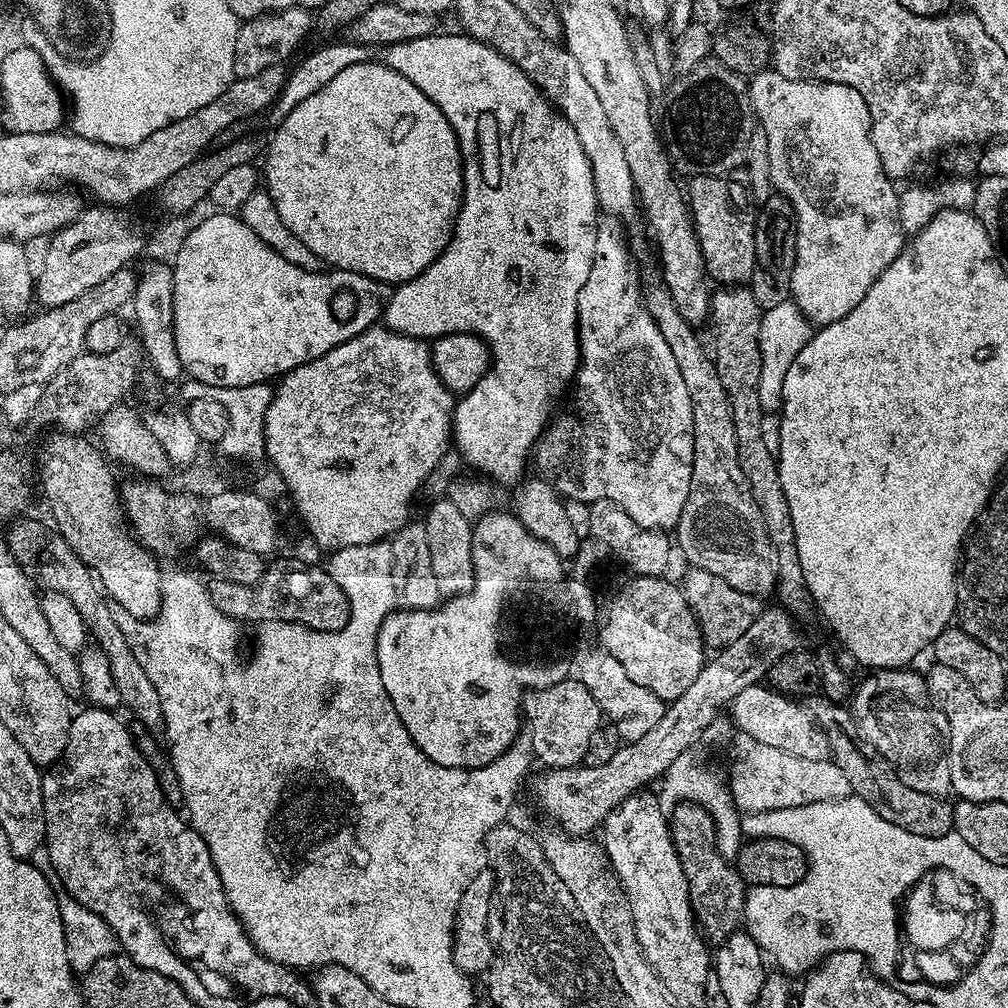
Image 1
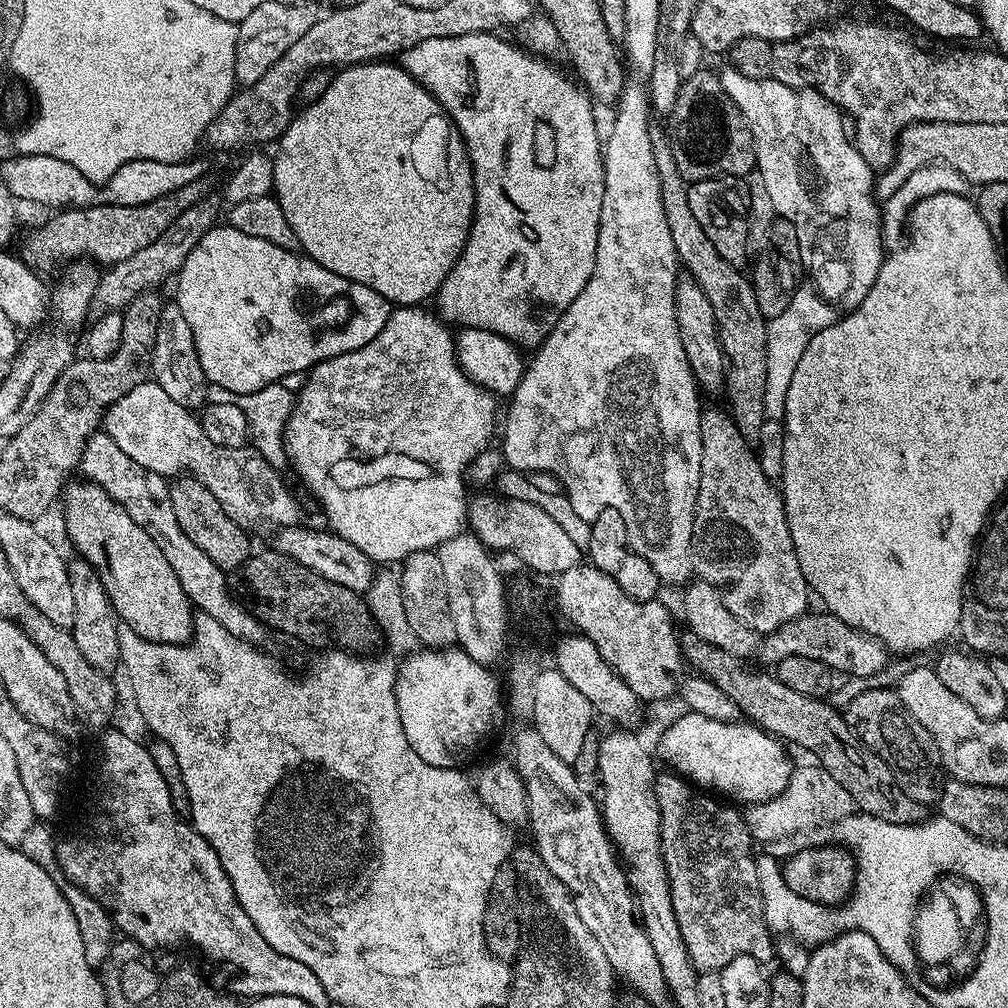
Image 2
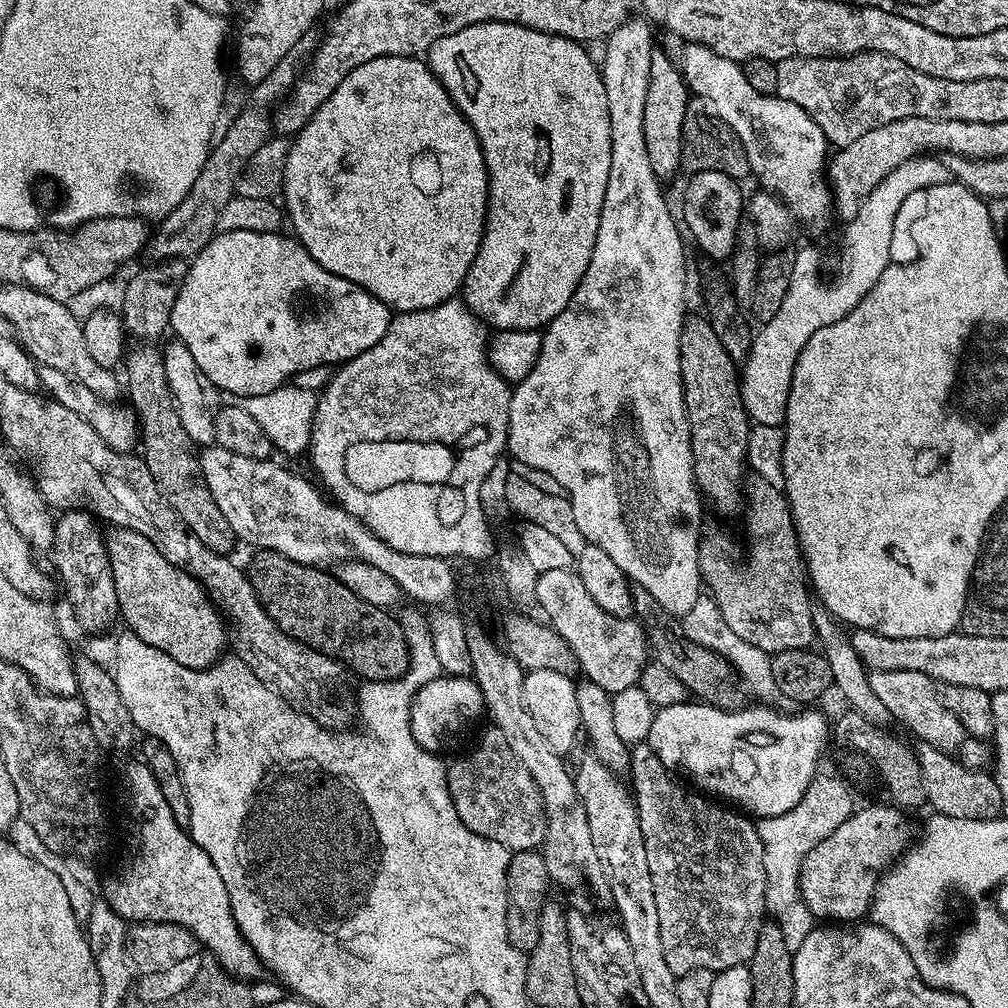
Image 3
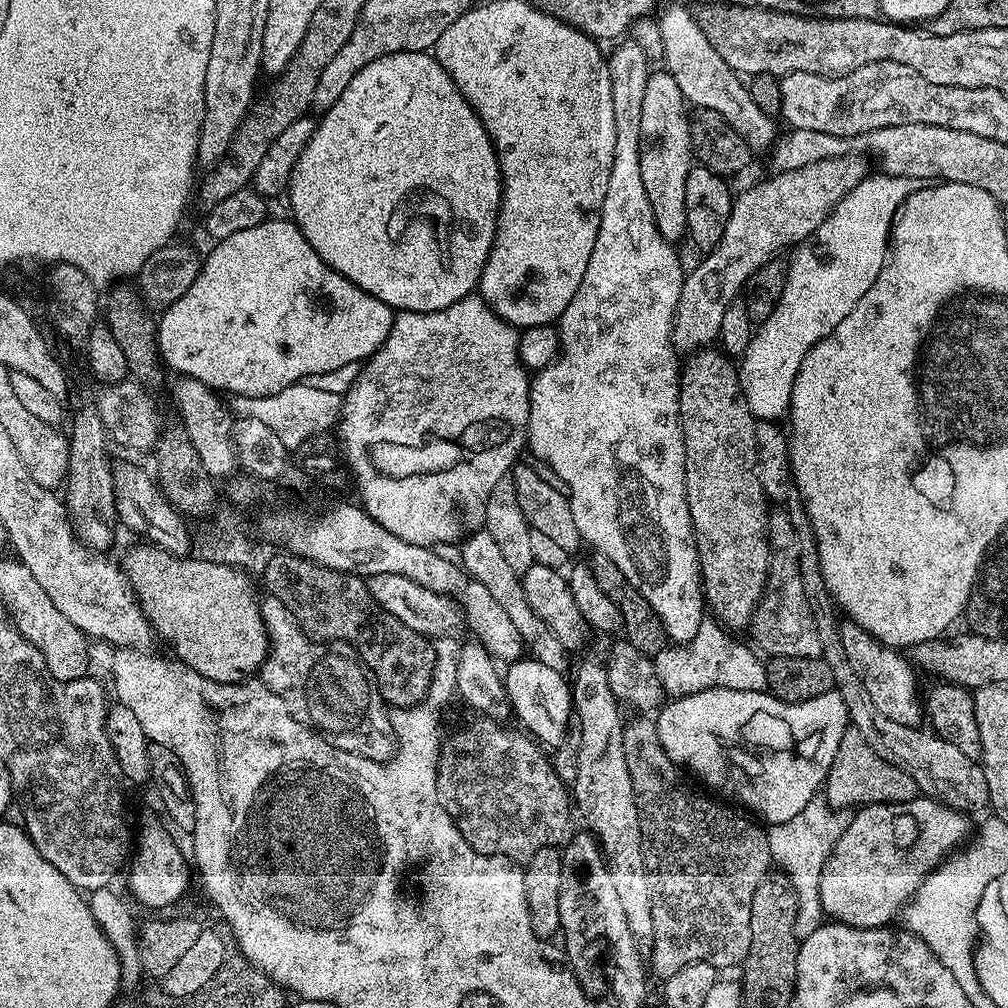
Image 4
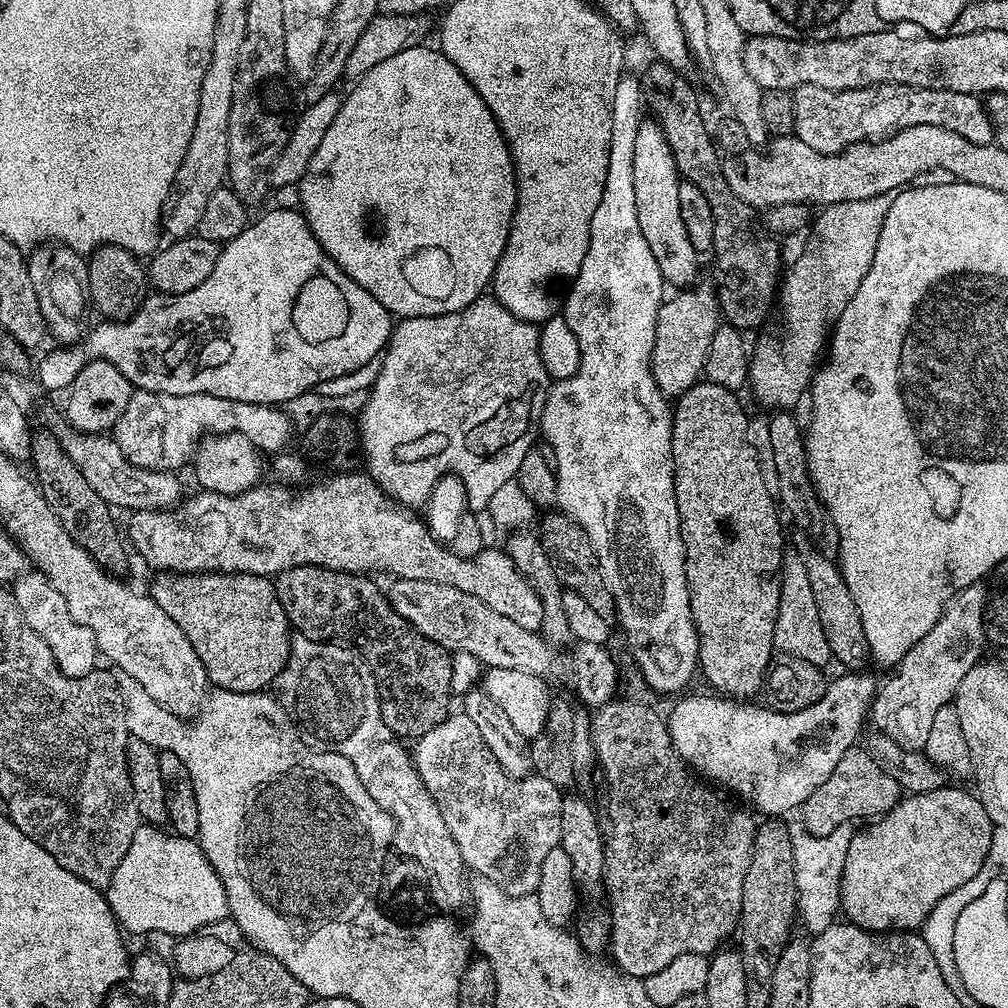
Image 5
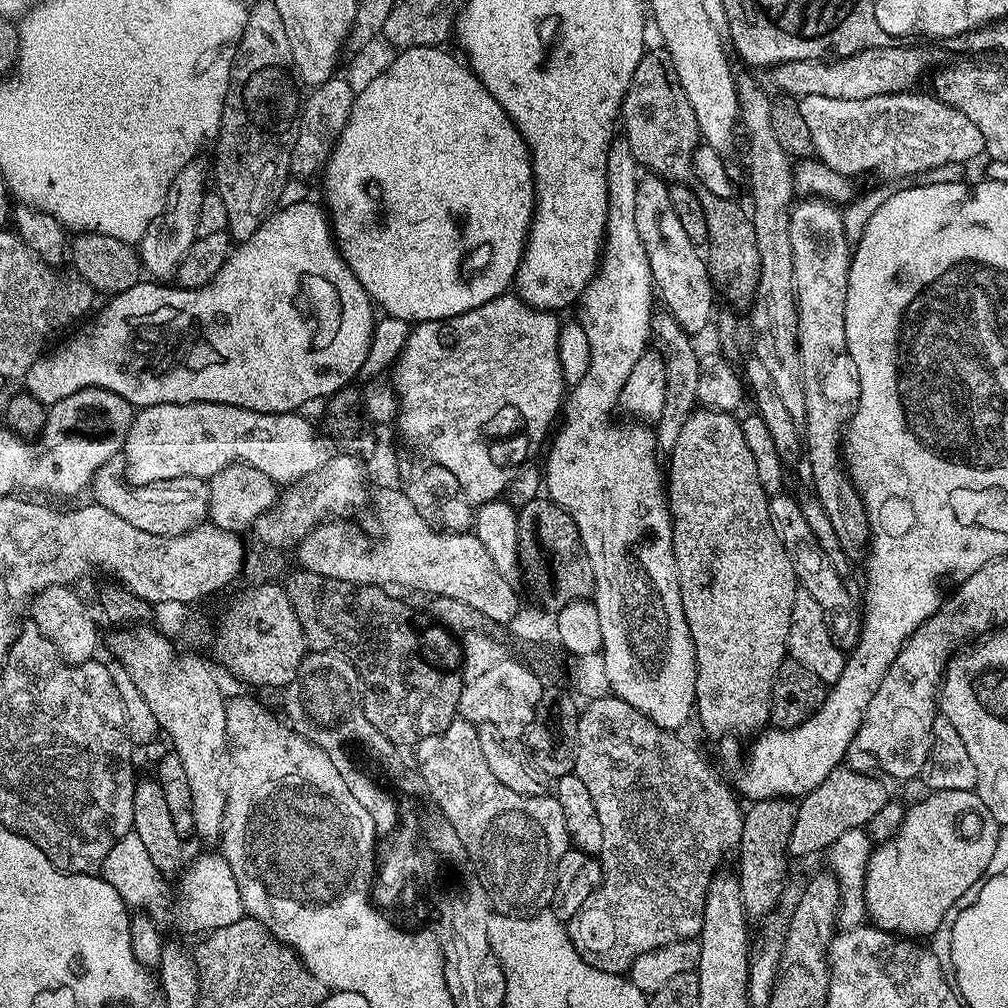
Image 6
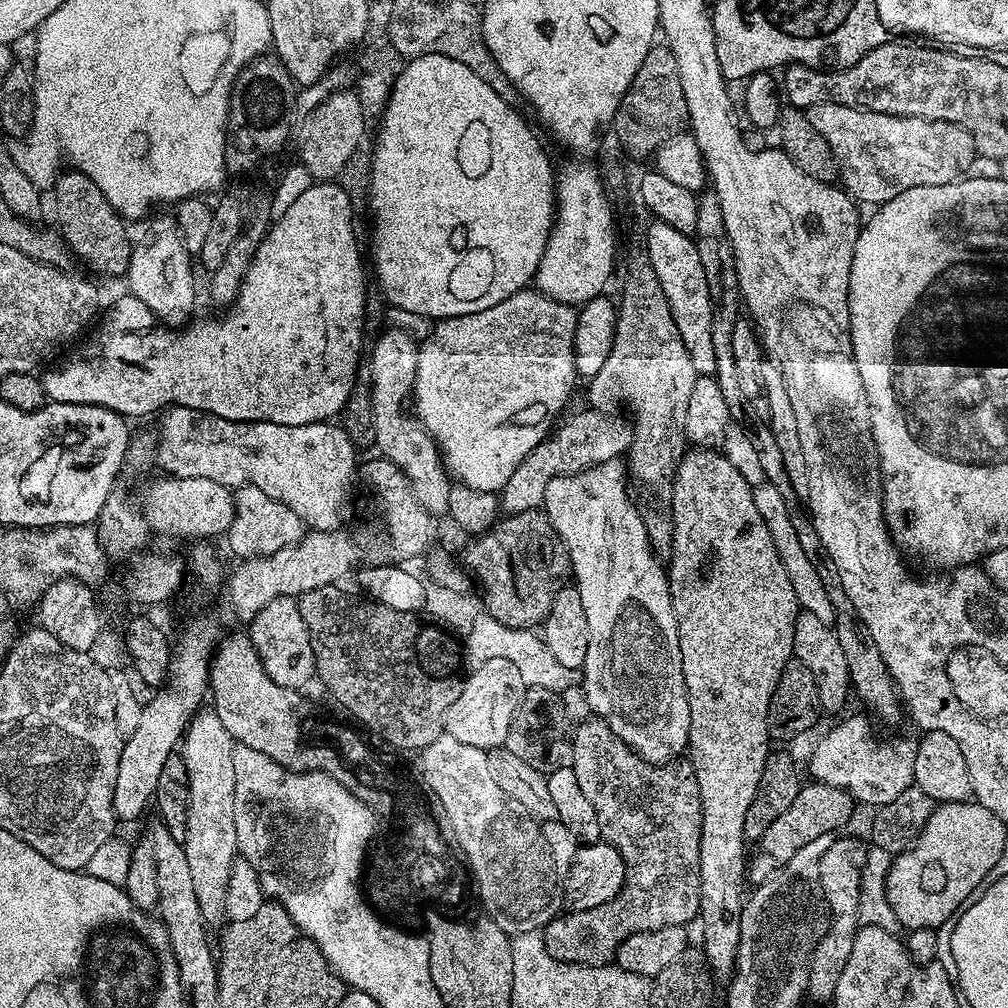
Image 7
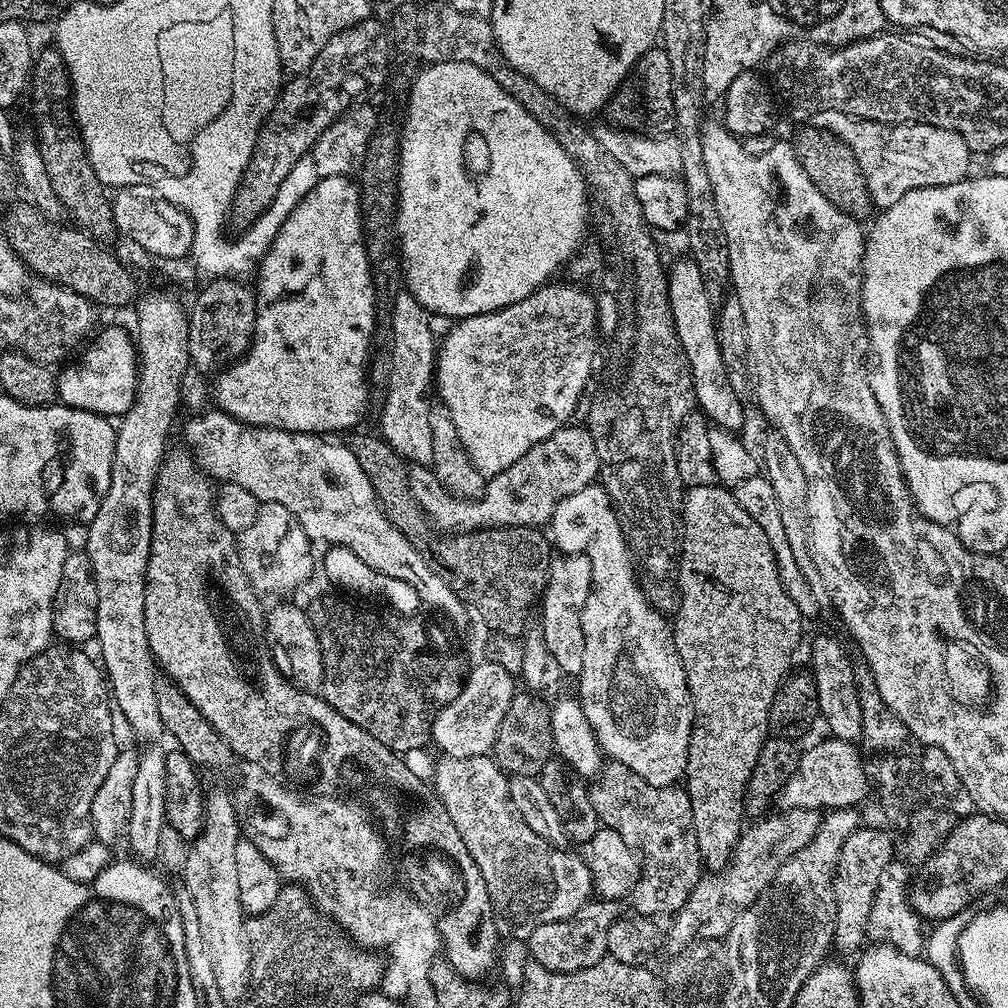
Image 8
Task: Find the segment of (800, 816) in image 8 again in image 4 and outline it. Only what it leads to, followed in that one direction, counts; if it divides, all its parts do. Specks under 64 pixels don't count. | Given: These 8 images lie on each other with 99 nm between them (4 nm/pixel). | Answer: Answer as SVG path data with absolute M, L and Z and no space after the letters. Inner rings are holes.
M849 726L838 742L838 754L822 785L822 796L837 810L856 810L866 804L901 804L916 799L918 789L914 778L898 766L884 761L870 748L858 729Z

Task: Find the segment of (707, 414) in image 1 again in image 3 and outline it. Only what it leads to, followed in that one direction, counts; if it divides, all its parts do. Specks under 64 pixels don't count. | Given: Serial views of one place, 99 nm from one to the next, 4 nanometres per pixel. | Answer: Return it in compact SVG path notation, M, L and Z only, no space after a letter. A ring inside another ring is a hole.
M758 475L751 479L746 484L746 503L742 508L744 532L748 535L748 557L744 561L735 560L731 542L720 532L714 533L709 540L708 537L701 539L703 583L718 610L722 610L726 626L730 626L738 638L750 642L750 646L758 646L758 650L769 654L811 649L815 637L814 622L811 621L814 600L810 595L804 557L800 555L800 539L792 525L788 497Z

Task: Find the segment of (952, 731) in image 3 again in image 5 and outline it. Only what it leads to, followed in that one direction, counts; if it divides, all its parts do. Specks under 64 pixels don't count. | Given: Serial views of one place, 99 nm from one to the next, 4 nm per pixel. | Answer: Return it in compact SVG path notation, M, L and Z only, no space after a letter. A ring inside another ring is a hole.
M820 552L803 553L806 570L810 574L810 586L814 589L814 602L818 605L818 618L822 622L822 630L826 634L826 642L830 642L832 660L845 664L848 668L860 668L870 653L866 642L866 630L862 630L862 618L858 614L858 606L854 606L854 597L850 594L846 582L840 573L839 563Z

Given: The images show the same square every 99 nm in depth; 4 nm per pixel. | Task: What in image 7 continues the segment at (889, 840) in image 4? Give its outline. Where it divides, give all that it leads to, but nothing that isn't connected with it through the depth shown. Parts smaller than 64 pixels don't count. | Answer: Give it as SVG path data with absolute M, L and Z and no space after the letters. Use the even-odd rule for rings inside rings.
M975 795L962 800L945 799L934 802L931 813L925 817L925 823L911 844L890 853L889 867L882 881L885 901L895 915L900 929L904 932L924 932L927 928L936 930L942 921L951 917L956 911L956 903L967 895L986 866L993 861L1003 837L999 823L1000 820L994 818L994 814L990 814L990 810L986 810L986 806L982 806Z

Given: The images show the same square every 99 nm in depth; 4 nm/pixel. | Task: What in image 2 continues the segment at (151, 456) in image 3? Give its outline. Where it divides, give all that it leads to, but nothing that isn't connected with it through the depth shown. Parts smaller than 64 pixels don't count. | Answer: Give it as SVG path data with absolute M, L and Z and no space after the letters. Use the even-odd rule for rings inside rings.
M181 474L169 483L168 493L170 506L174 506L174 518L178 518L178 526L182 526L182 534L186 534L186 538L190 538L198 550L203 550L214 566L235 570L253 555L254 547L248 541L249 533L236 524L230 514L226 514L226 510L222 510L218 498L214 498L214 494L210 494L210 490L206 490L198 478Z

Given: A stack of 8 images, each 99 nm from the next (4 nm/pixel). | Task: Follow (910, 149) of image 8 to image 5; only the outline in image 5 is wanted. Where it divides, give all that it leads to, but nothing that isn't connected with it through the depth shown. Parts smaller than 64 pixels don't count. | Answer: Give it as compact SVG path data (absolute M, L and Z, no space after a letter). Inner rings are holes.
M878 84L858 90L822 90L822 86L798 86L792 92L795 136L814 150L835 154L849 144L884 140L910 126L940 126L962 134L966 142L991 144L992 118L979 95L937 88L914 88L911 84Z

